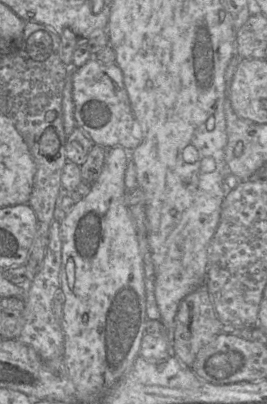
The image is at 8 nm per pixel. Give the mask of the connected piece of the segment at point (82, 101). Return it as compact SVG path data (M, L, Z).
M95 57L75 69L72 75L74 116L76 126L81 128L94 143L111 148L136 149L143 139L128 92L124 85L121 68L116 62L103 64Z

